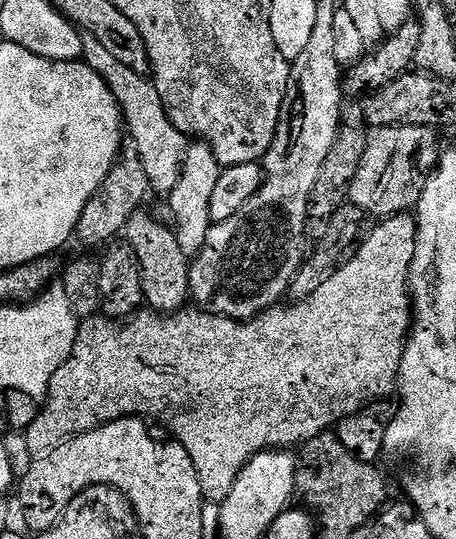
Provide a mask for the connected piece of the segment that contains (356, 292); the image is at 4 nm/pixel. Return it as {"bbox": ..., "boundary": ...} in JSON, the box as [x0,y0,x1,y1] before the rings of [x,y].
{"bbox":[24,213,418,505],"boundary":[[[410,213],[392,215],[381,220],[382,223],[371,230],[370,235],[360,245],[360,249],[347,261],[316,293],[307,299],[291,302],[291,307],[279,305],[263,311],[256,319],[239,321],[223,315],[213,315],[211,311],[201,309],[183,309],[173,313],[139,313],[125,321],[115,321],[105,317],[91,317],[81,320],[76,333],[76,345],[72,345],[72,353],[60,369],[56,369],[56,377],[52,377],[50,388],[41,404],[36,421],[28,425],[24,432],[26,451],[31,460],[43,459],[51,455],[60,445],[67,443],[75,435],[83,435],[117,419],[131,417],[151,417],[162,415],[162,423],[171,431],[173,438],[184,449],[188,449],[188,457],[192,457],[192,465],[196,465],[196,477],[200,477],[202,498],[206,503],[221,505],[232,493],[232,485],[236,485],[236,477],[261,451],[267,449],[294,449],[310,439],[319,438],[331,430],[344,417],[356,413],[368,403],[386,401],[395,394],[400,373],[400,361],[404,357],[406,340],[410,338],[412,326],[412,292],[410,290],[410,266],[416,253],[416,237],[418,224]]]}

